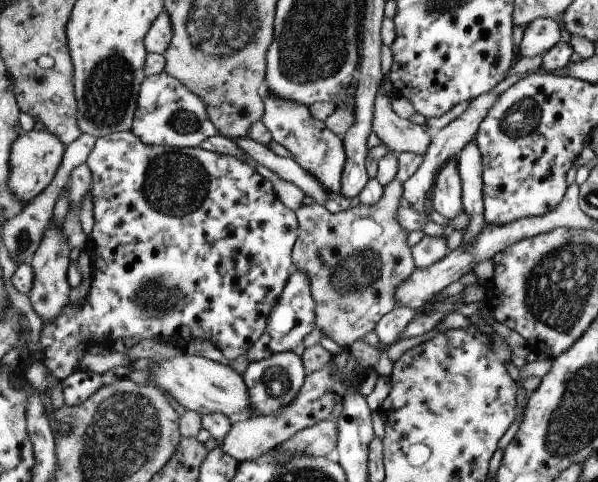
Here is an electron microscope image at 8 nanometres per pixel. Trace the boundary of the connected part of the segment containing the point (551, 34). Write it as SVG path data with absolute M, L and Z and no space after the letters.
M540 18L524 29L523 39L518 47L518 54L524 57L544 55L560 41L562 29L552 18Z

